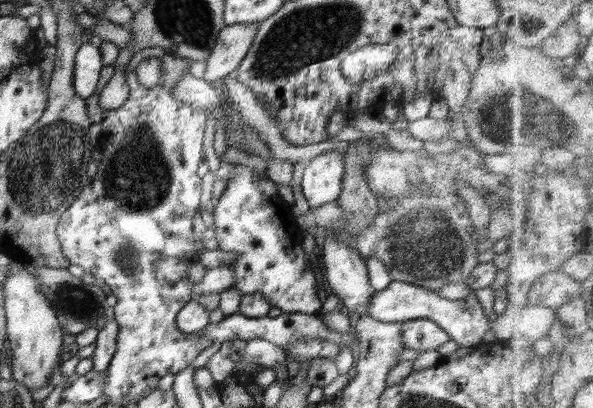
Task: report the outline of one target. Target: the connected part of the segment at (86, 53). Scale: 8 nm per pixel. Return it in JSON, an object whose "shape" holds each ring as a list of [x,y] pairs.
{"shape":[[[91,42],[82,43],[74,61],[73,87],[77,95],[86,99],[95,93],[101,69],[100,47]]]}

